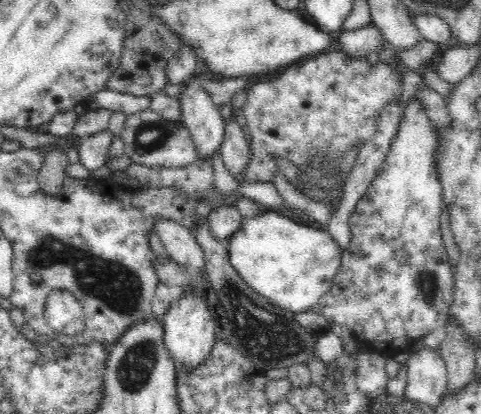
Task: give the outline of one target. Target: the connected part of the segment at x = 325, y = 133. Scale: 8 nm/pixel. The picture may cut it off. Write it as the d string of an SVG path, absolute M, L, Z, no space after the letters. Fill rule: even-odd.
M329 50L323 51L322 53L318 53L317 55L313 55L310 58L306 58L303 60L294 63L292 66L288 66L288 68L284 68L281 72L275 76L268 76L256 81L253 81L248 85L246 89L247 100L243 107L243 113L246 118L246 126L248 126L250 138L250 160L248 160L248 164L246 164L246 168L244 168L244 176L237 180L240 183L244 181L250 182L272 182L272 179L275 175L278 174L278 168L275 163L276 157L284 157L288 160L292 161L294 165L296 165L299 169L309 165L309 160L312 157L320 157L320 159L338 159L344 152L350 148L356 142L360 142L364 144L374 133L378 118L378 113L382 110L382 107L391 100L400 98L402 93L402 76L397 72L394 68L392 68L389 64L384 64L382 61L378 60L376 64L371 64L367 57L362 56L348 56L344 51L338 50L331 52Z

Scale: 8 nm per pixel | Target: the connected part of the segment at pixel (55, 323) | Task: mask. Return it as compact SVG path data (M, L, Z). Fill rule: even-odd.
M52 290L48 294L44 317L52 330L67 338L85 329L82 306L68 290Z

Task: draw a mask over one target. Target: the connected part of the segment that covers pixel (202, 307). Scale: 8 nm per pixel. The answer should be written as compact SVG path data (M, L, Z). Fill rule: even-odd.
M195 290L183 293L161 318L164 325L164 344L182 373L192 373L201 366L214 346L214 321L210 313L211 303L195 296Z

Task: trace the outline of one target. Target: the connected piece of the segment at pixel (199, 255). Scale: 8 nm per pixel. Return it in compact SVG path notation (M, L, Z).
M156 220L155 230L172 261L191 271L201 271L206 267L204 251L190 230L173 220Z

